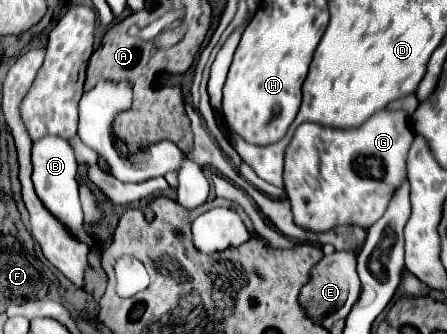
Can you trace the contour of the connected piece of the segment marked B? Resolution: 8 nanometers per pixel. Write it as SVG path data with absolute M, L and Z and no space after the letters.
M44 137L44 139L36 141L32 147L32 163L34 163L32 181L34 181L36 193L42 199L42 203L50 209L52 215L56 215L64 225L68 225L68 229L76 237L80 237L82 241L92 245L94 239L84 229L84 213L82 213L82 205L80 205L80 197L78 197L78 181L76 181L78 163L76 163L72 145L62 137Z

